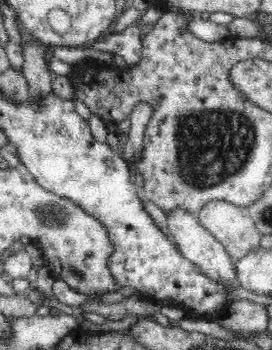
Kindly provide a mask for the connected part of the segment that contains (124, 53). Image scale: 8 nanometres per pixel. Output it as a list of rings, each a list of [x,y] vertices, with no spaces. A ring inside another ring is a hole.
[[[137,22],[131,24],[122,34],[109,31],[101,39],[93,41],[91,49],[98,49],[121,56],[127,69],[139,64],[142,56],[142,42]]]

